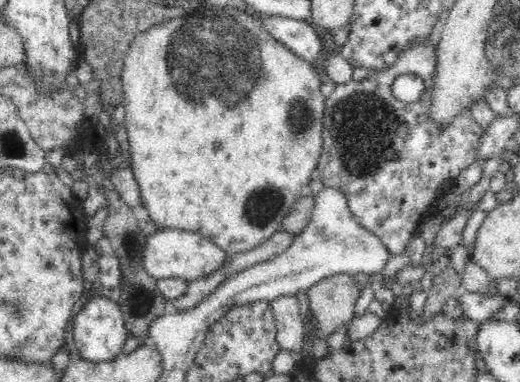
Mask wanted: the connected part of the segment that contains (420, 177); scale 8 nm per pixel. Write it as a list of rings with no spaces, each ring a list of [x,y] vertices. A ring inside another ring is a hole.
[[[437,30],[427,40],[411,43],[391,67],[372,71],[367,78],[337,84],[327,97],[322,117],[323,149],[317,171],[324,187],[335,188],[347,198],[348,206],[360,224],[377,236],[393,255],[402,253],[406,243],[417,237],[422,223],[427,221],[429,207],[437,199],[452,191],[457,176],[477,161],[476,151],[481,136],[485,133],[469,111],[459,113],[447,127],[438,127],[428,117],[433,97],[432,79],[436,70]],[[413,74],[423,79],[426,90],[419,101],[404,103],[392,95],[392,86],[399,75]]]

